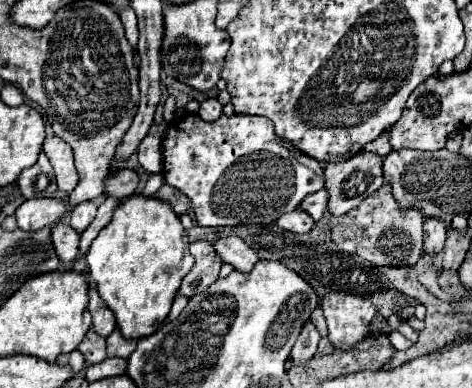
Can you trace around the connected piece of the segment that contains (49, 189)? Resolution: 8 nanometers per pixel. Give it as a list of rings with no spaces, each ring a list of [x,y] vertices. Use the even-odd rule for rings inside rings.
[[[41,153],[37,163],[19,175],[17,185],[25,199],[53,197],[53,191],[57,189],[57,185],[55,185],[55,175],[49,159]]]

